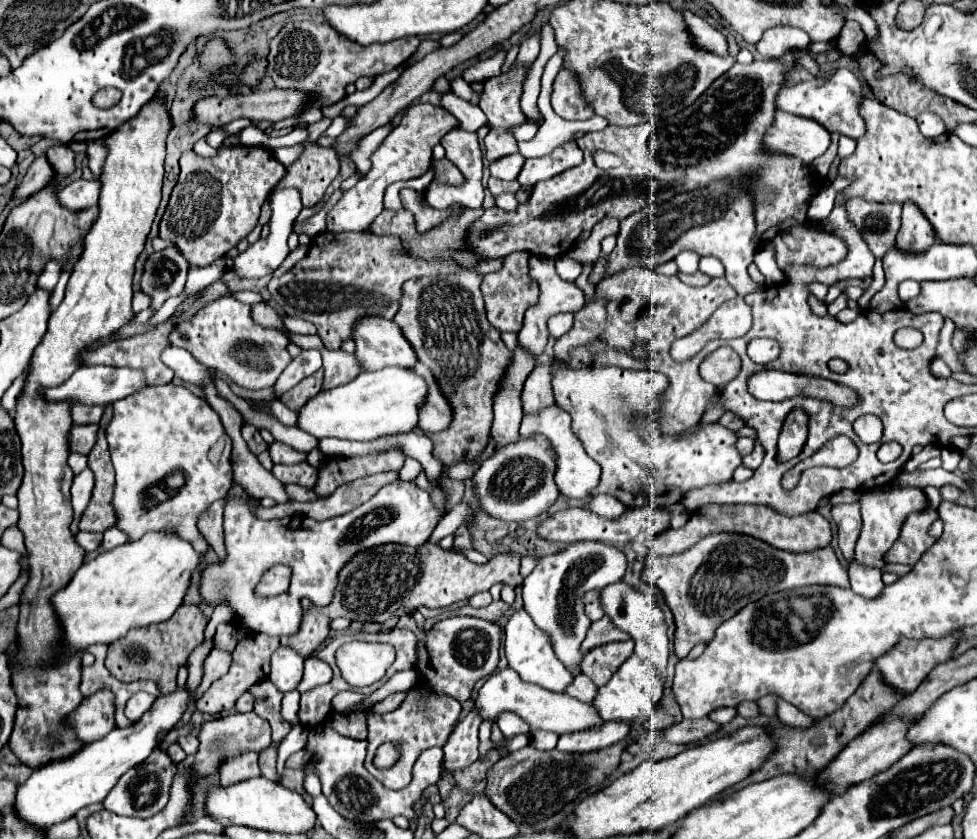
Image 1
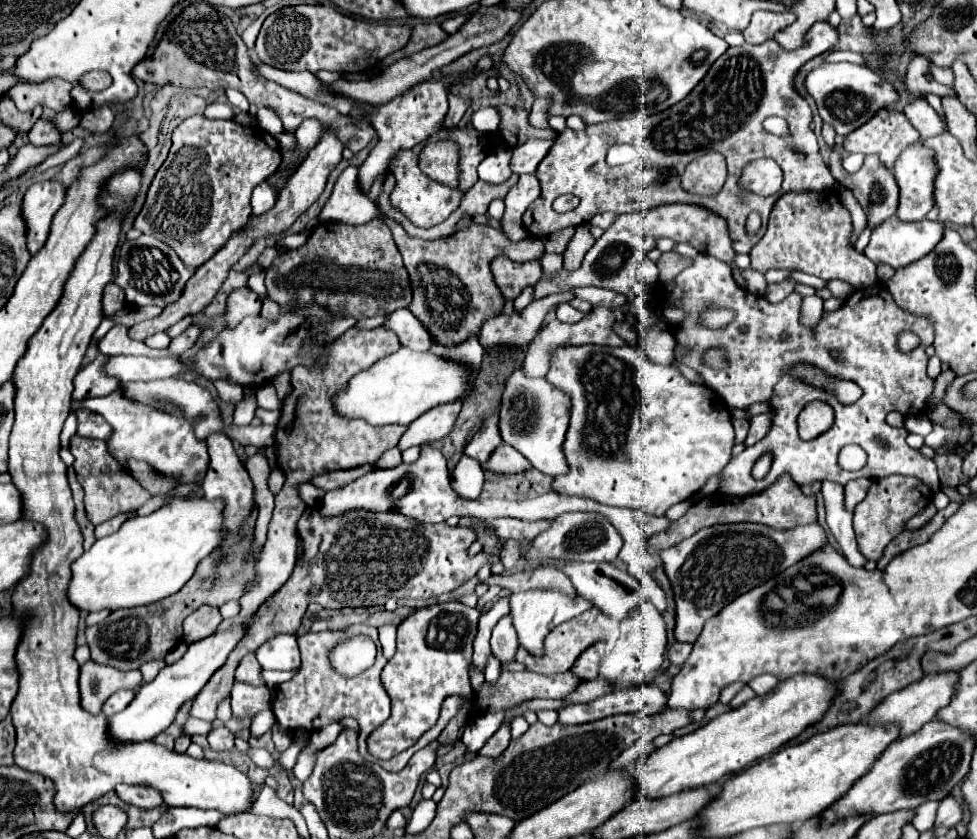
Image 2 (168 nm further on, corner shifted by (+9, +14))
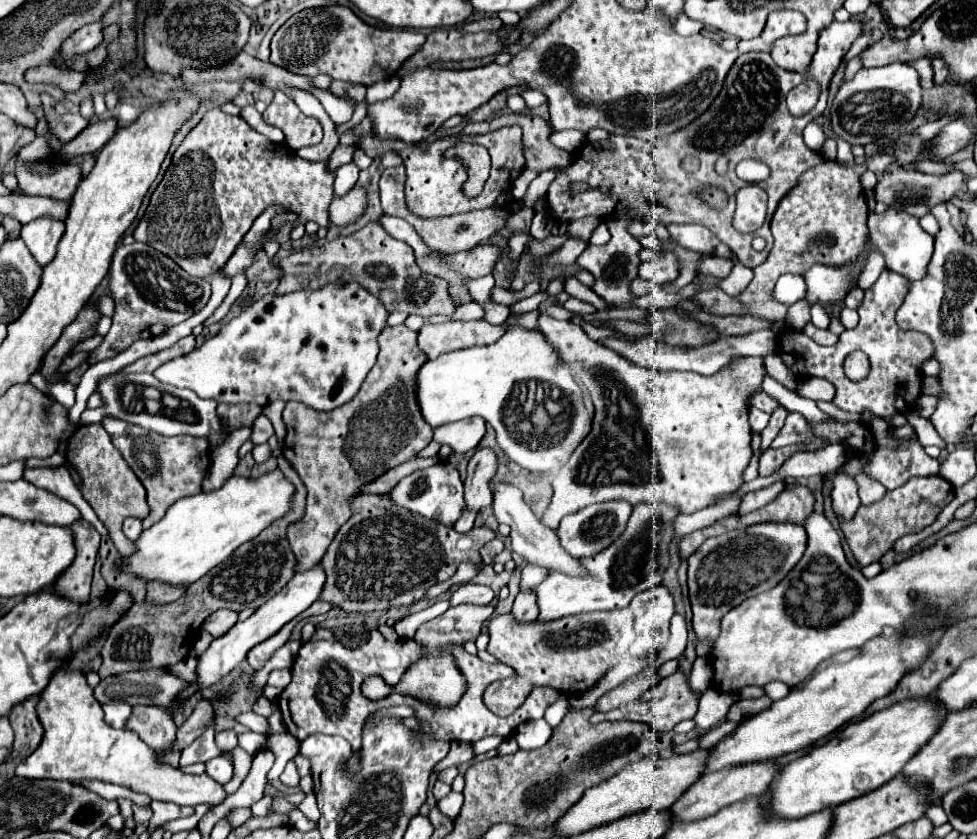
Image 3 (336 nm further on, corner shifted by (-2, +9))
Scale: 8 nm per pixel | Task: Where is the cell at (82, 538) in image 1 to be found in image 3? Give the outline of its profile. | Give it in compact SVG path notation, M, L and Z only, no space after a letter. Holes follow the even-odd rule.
M128 517L128 519L124 521L124 535L126 535L128 539L132 539L132 541L138 539L142 531L144 531L144 529L142 529L142 521L140 521L140 519Z

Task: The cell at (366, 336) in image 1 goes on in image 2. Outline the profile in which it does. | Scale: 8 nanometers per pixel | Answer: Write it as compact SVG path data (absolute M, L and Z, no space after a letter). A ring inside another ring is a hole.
M399 308L395 312L389 312L385 316L383 328L395 332L399 336L401 346L407 346L411 350L423 352L423 350L429 350L433 346L429 332L421 326L421 322L417 322L417 318L407 308Z

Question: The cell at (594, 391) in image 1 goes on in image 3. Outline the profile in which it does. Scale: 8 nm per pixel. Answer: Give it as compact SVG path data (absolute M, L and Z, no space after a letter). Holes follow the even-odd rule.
M540 313L538 317L538 327L544 331L544 335L548 337L548 341L556 347L556 351L560 351L560 359L562 363L568 363L568 367L572 367L572 375L574 379L584 385L592 399L594 399L594 405L596 405L596 415L594 415L594 421L592 421L592 431L590 435L578 445L578 449L572 453L572 457L568 459L568 463L558 471L556 479L554 479L554 497L552 497L552 503L548 505L544 517L542 517L542 523L550 529L558 529L560 525L560 519L570 515L570 513L576 513L592 503L602 503L602 501L612 501L612 499L626 499L628 503L636 505L636 503L642 503L642 501L648 501L648 503L668 503L668 505L674 505L680 509L680 513L694 513L698 509L704 509L708 505L712 505L714 501L718 501L720 497L724 495L730 495L734 493L736 489L740 489L740 485L744 483L742 475L744 475L744 469L748 467L750 463L750 457L752 457L752 447L750 447L750 423L748 423L748 413L750 413L750 399L752 395L756 395L758 391L762 391L762 379L764 379L764 357L742 357L740 361L734 361L730 365L726 365L724 369L720 369L718 373L710 375L710 377L704 377L704 375L698 375L698 373L690 373L690 371L652 371L648 367L640 367L640 365L634 365L630 363L628 359L620 357L616 351L608 349L606 345L598 343L598 341L592 341L584 331L582 327L574 325L574 323L568 323L568 321L558 321L554 317L550 317L548 313Z

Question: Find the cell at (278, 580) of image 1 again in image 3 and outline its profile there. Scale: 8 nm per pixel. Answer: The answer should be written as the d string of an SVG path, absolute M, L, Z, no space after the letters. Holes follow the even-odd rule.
M406 325L386 327L380 333L378 361L364 379L356 399L336 411L308 411L302 403L288 403L282 419L288 435L284 457L298 471L308 489L306 515L288 529L292 551L300 559L298 571L320 561L340 525L352 517L352 497L388 469L416 457L430 441L432 427L424 421L416 399L416 375L428 361L418 347L418 331Z

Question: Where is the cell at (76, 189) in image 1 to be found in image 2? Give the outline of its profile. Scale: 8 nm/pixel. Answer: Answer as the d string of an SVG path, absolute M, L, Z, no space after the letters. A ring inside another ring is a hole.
M57 180L35 182L29 186L23 198L23 212L27 220L27 248L31 254L37 254L45 246L53 216L65 204L65 196L67 186Z

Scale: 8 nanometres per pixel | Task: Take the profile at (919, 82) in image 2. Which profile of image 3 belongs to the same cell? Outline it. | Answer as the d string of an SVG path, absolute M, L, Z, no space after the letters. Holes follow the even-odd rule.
M934 59L932 63L934 63L934 83L936 83L936 85L942 85L942 83L946 81L946 77L950 75L948 65L946 65L942 59Z

